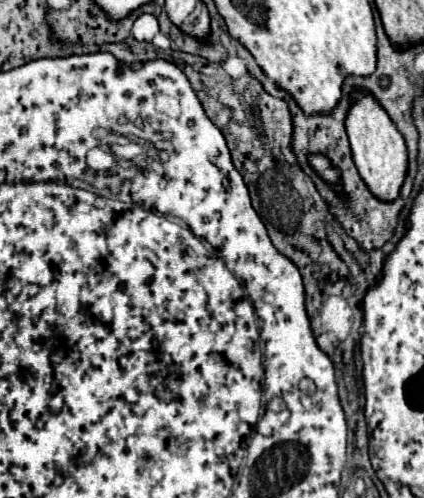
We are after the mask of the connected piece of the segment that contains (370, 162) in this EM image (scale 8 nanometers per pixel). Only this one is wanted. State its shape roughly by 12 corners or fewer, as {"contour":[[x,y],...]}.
{"contour":[[353,90],[345,118],[373,194],[397,198],[405,140],[373,94]]}

